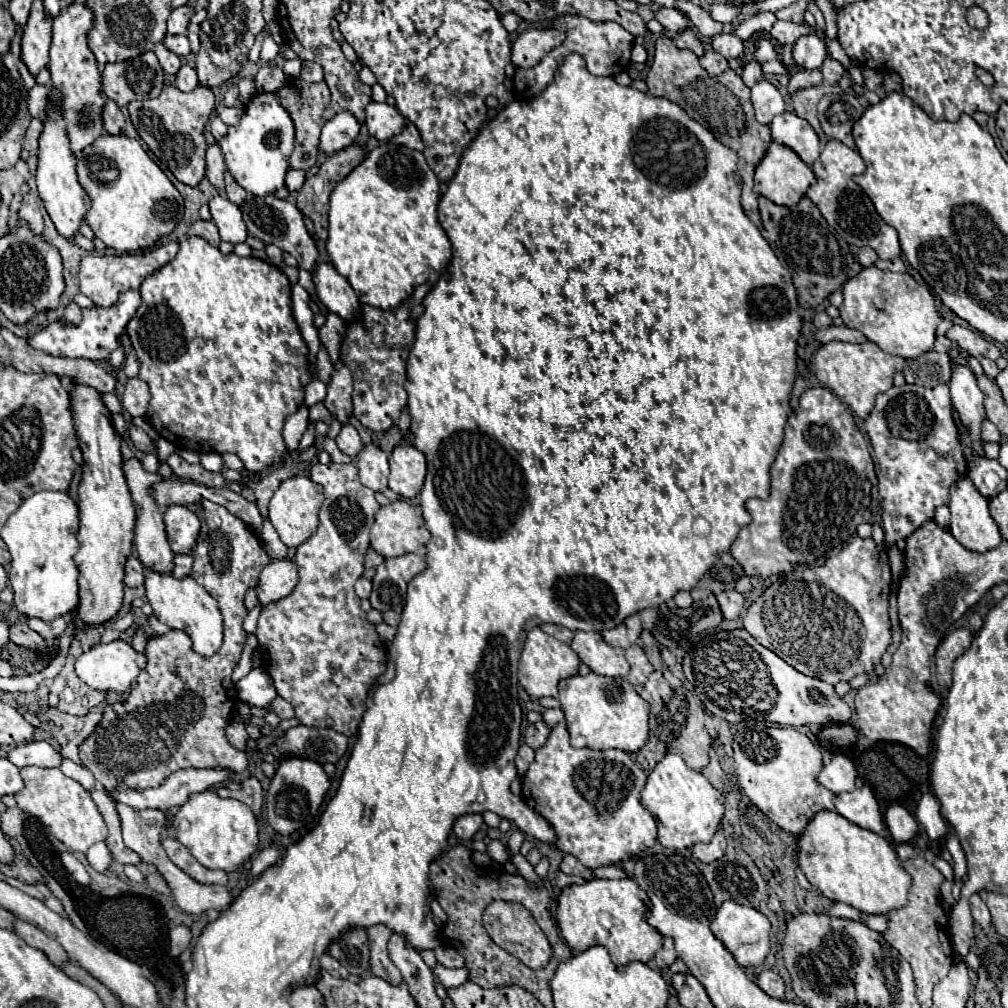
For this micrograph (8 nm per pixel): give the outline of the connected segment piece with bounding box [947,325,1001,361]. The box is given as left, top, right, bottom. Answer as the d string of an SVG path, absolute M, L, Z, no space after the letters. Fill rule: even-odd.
M953 325L953 327L947 331L947 339L949 339L955 347L967 351L969 355L973 355L973 357L977 357L977 359L979 359L979 357L987 357L987 359L993 359L993 361L995 361L995 359L1001 357L1001 353L999 353L999 349L997 349L995 343L983 339L977 331L965 329L965 327L961 327L961 325Z

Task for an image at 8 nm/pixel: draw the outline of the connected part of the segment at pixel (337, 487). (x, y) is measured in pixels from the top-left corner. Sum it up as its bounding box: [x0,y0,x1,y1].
[255,463,385,737]

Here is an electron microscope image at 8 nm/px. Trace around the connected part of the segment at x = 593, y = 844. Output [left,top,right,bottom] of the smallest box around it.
[521,723,657,869]

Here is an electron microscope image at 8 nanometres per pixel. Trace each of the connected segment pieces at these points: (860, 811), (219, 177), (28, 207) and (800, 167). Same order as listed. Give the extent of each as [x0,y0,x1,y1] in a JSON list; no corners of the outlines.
[[835,785,889,837],[207,145,225,191],[19,191,43,235],[753,141,815,207]]

